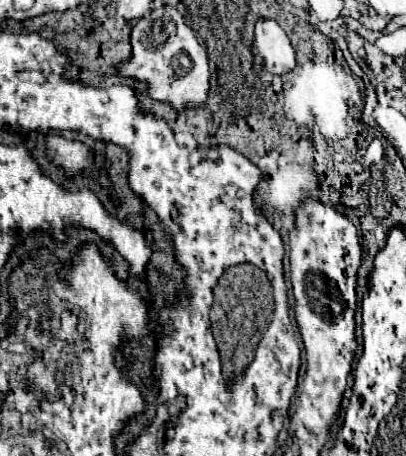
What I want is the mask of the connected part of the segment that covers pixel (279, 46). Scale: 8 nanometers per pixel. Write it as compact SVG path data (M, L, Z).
M259 19L255 25L255 43L265 61L265 69L275 75L289 73L295 67L295 49L287 33L273 19Z

